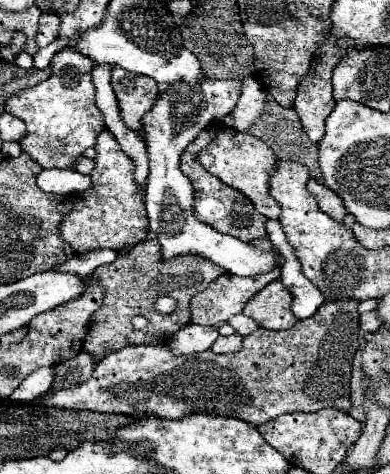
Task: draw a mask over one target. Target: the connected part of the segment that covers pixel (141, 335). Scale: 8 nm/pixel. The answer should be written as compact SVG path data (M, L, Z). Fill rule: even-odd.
M148 238L128 252L120 252L118 258L110 264L98 266L94 274L84 282L86 288L92 284L100 284L104 290L104 302L90 318L88 338L84 342L84 352L92 354L94 362L100 362L104 356L132 344L154 344L154 342L168 342L174 332L184 328L190 322L190 298L204 290L212 280L222 276L226 270L204 260L200 256L176 256L172 260L162 260L160 244L154 238ZM158 296L172 296L178 302L176 312L172 314L158 314L154 310L154 302Z

